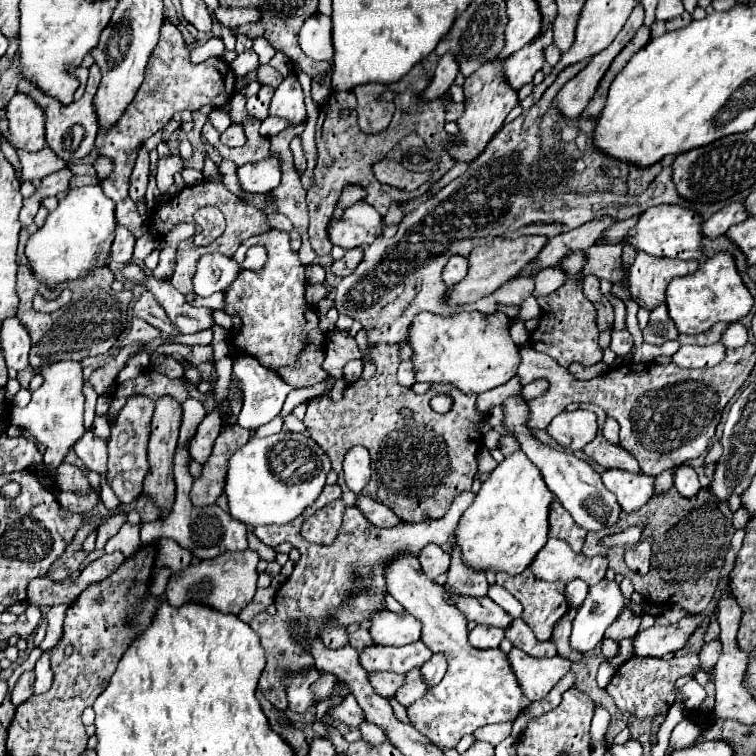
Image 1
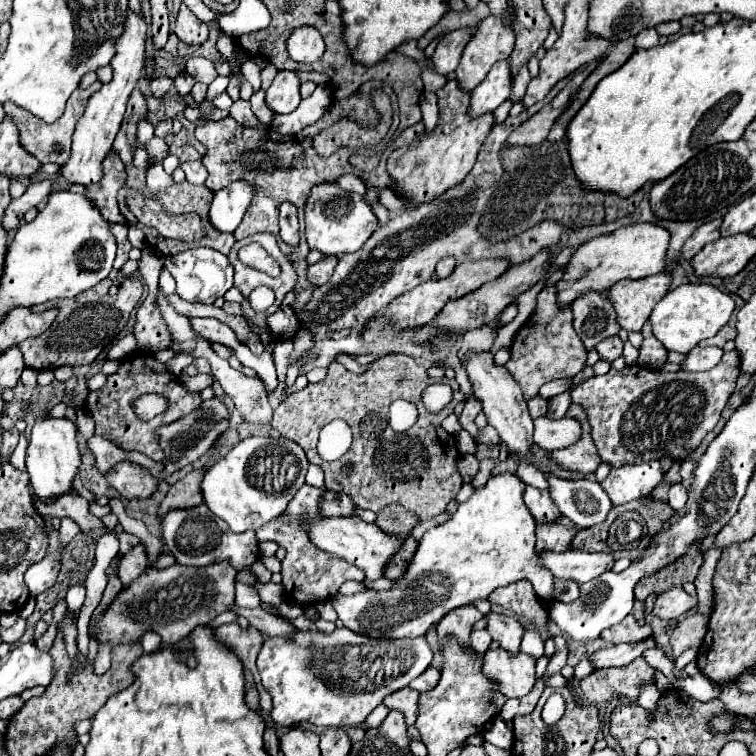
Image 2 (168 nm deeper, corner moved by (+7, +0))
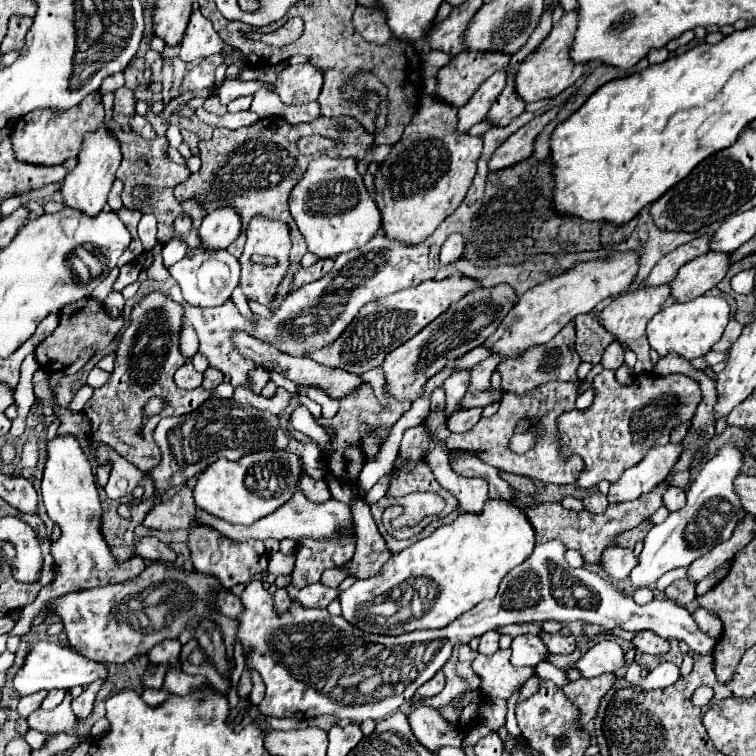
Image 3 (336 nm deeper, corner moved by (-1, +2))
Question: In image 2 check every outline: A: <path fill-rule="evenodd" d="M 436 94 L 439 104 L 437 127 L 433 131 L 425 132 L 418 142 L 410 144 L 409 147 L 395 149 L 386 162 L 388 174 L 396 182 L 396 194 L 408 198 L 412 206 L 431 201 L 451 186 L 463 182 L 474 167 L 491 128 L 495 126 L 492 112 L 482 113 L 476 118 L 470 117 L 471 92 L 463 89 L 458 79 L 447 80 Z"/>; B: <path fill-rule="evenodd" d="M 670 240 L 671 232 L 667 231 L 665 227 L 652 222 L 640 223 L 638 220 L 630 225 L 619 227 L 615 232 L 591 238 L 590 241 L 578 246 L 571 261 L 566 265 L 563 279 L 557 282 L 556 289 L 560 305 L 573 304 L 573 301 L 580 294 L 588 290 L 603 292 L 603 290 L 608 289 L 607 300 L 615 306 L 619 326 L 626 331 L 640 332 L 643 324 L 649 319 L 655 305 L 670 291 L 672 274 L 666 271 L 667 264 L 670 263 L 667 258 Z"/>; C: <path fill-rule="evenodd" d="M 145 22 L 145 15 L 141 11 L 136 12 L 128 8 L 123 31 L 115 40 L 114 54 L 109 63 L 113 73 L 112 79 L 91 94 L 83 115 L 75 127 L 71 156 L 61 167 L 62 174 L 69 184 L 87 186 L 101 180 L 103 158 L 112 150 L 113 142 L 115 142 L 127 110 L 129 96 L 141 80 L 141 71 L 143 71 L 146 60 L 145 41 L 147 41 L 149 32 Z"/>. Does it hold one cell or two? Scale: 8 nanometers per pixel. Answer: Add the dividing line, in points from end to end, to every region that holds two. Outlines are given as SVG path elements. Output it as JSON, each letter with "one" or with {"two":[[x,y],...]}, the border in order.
{"A":"one","B":{"two":[[665,270],[640,278],[623,278],[615,282],[608,289]]},"C":"one"}

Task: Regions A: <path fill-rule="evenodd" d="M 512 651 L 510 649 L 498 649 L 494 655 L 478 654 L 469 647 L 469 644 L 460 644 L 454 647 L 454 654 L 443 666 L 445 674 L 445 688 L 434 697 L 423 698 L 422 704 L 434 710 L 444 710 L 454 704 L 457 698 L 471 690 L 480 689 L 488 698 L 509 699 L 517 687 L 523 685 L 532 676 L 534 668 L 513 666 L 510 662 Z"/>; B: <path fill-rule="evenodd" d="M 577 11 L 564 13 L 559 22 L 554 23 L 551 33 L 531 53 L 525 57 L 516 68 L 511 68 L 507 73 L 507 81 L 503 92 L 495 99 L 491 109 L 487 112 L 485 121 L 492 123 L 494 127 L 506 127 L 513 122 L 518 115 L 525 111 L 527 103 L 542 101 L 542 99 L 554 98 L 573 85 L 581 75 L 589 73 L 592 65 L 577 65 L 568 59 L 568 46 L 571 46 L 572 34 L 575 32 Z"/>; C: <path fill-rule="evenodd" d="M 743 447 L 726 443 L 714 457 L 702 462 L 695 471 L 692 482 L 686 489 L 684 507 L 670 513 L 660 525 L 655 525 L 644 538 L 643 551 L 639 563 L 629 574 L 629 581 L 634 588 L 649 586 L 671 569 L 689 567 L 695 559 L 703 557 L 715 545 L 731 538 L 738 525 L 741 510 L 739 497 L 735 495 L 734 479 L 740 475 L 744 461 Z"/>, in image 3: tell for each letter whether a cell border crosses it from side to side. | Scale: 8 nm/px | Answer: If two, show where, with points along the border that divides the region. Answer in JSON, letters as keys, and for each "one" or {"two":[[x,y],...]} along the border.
{"A":{"two":[[477,653],[471,660],[470,666],[478,676],[479,688]]},"B":{"two":[[516,68],[512,76],[512,88],[525,104]]},"C":"one"}

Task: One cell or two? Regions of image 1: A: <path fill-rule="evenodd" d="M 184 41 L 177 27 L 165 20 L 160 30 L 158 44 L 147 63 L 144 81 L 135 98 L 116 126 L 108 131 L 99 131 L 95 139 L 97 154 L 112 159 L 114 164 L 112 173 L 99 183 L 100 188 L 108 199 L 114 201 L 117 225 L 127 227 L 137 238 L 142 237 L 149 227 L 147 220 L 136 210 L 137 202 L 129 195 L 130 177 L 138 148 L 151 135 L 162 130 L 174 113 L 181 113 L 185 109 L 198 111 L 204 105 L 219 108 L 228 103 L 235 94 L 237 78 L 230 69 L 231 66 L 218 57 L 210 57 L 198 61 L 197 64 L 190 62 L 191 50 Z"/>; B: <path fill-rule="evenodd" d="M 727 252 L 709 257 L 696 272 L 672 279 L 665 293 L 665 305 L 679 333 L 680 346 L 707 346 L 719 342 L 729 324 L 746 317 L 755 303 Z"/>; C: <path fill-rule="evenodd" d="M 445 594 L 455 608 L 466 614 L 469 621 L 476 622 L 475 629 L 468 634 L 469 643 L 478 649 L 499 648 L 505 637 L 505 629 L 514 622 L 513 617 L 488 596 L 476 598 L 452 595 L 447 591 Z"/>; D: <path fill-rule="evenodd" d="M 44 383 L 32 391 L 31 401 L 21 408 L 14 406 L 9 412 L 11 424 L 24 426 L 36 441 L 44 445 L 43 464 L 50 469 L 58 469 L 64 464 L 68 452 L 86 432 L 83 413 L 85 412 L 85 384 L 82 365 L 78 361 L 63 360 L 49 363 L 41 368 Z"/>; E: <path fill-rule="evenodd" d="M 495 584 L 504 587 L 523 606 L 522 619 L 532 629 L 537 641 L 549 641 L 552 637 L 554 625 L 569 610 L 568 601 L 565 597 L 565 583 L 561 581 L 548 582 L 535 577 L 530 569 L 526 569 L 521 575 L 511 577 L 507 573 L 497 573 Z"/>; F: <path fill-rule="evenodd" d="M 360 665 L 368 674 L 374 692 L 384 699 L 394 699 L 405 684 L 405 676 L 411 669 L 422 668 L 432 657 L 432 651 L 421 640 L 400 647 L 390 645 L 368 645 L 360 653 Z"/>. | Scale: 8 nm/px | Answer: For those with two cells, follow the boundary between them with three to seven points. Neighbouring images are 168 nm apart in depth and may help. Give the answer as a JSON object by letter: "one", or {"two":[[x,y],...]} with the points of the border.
{"A":"one","B":{"two":[[729,323],[719,321],[707,330],[697,334],[679,334]]},"C":{"two":[[476,624],[481,623],[504,630]]},"D":"one","E":"one","F":{"two":[[404,676],[401,673],[379,671],[372,673],[368,677]]}}

